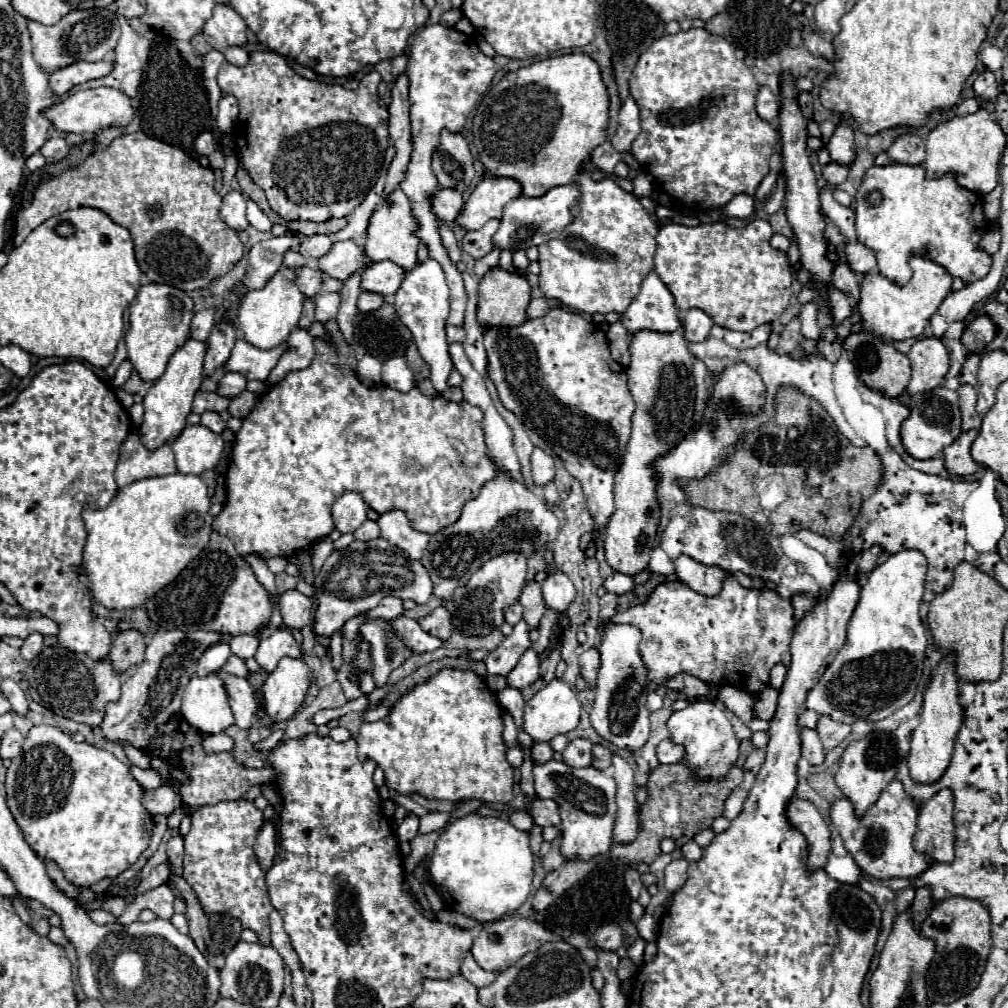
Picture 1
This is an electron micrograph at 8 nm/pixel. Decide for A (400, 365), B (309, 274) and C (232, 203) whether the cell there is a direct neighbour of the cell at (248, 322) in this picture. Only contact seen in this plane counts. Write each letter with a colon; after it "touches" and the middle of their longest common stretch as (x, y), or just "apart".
A: apart
B: touches (297, 286)
C: apart

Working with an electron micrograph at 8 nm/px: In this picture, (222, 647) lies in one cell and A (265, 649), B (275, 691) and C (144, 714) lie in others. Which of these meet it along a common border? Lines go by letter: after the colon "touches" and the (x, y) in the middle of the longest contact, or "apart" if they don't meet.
A: apart
B: apart
C: touches (202, 653)

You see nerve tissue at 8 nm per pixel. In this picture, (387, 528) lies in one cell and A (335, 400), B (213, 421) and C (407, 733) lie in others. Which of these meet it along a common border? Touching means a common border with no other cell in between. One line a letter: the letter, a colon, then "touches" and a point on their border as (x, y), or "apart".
A: touches (408, 519)
B: apart
C: apart

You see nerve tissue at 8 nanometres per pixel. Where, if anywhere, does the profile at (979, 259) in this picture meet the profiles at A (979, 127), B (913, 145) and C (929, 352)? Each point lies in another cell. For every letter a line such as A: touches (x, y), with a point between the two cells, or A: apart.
A: touches (954, 180)
B: touches (906, 164)
C: apart

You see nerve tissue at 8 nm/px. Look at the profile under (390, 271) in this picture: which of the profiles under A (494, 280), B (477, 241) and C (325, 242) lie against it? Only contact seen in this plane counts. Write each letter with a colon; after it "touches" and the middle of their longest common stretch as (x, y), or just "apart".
A: apart
B: apart
C: apart

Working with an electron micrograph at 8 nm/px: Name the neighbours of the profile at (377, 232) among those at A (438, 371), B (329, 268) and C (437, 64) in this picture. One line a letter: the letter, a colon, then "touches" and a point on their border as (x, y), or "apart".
A: touches (412, 267)
B: touches (365, 253)
C: touches (412, 212)

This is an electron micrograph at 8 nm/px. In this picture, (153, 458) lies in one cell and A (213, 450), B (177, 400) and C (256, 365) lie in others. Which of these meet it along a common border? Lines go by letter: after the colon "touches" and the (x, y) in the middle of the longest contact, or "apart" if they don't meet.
A: touches (174, 457)
B: touches (146, 446)
C: apart

